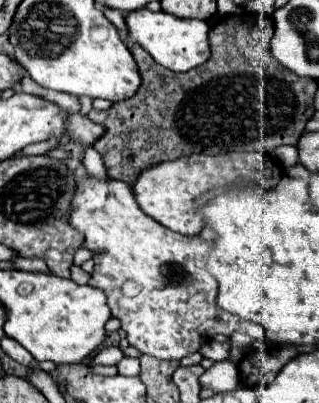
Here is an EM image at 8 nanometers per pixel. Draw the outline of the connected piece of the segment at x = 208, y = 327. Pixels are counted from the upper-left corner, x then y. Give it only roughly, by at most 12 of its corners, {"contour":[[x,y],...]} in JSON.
{"contour":[[78,181],[96,253],[130,345],[158,359],[230,337],[210,241],[162,227],[132,189]]}

